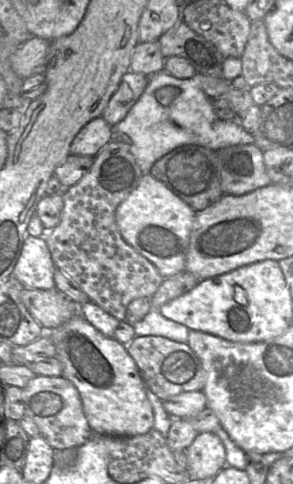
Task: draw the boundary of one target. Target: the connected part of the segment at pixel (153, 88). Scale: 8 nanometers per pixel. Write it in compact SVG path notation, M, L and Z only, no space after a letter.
M166 71L148 77L147 87L140 98L126 117L112 126L112 141L129 146L143 174L150 173L157 160L182 145L194 144L218 151L235 145L254 144L253 136L241 126L237 118L222 120L216 115L213 100L193 77L179 79Z

